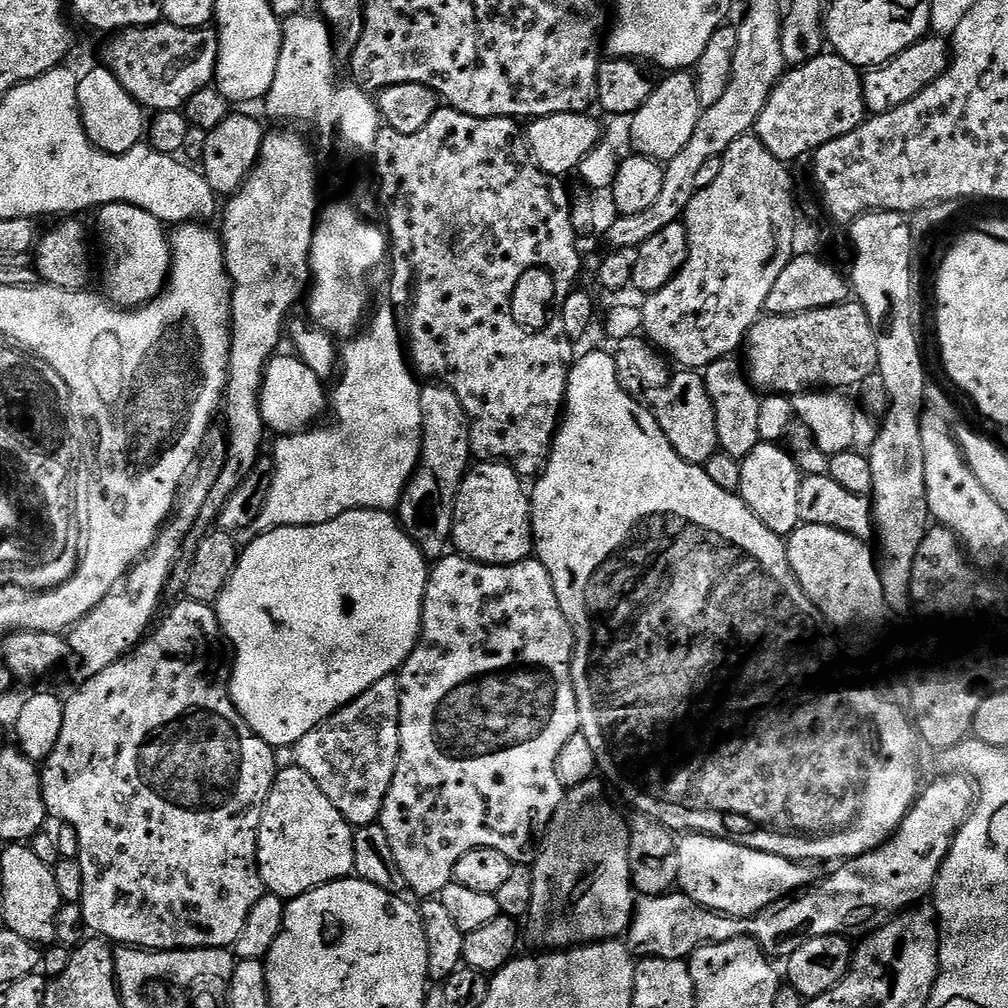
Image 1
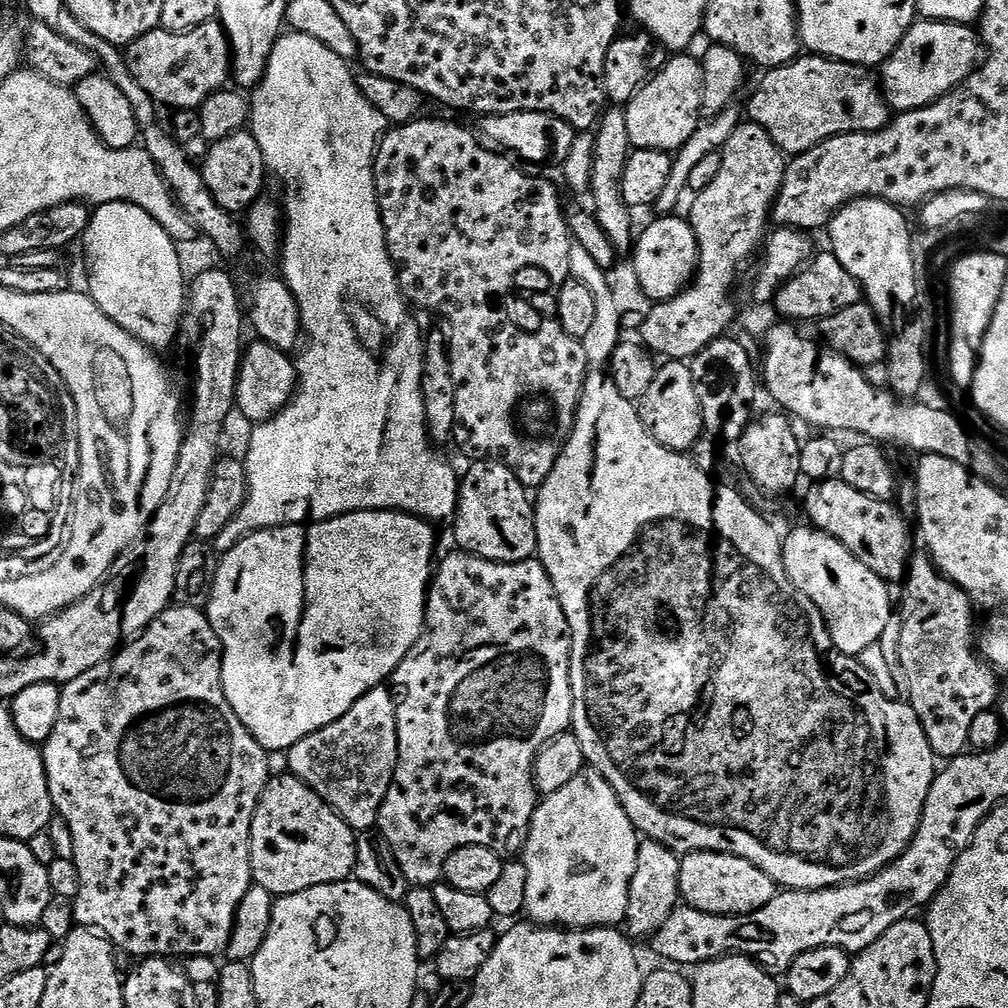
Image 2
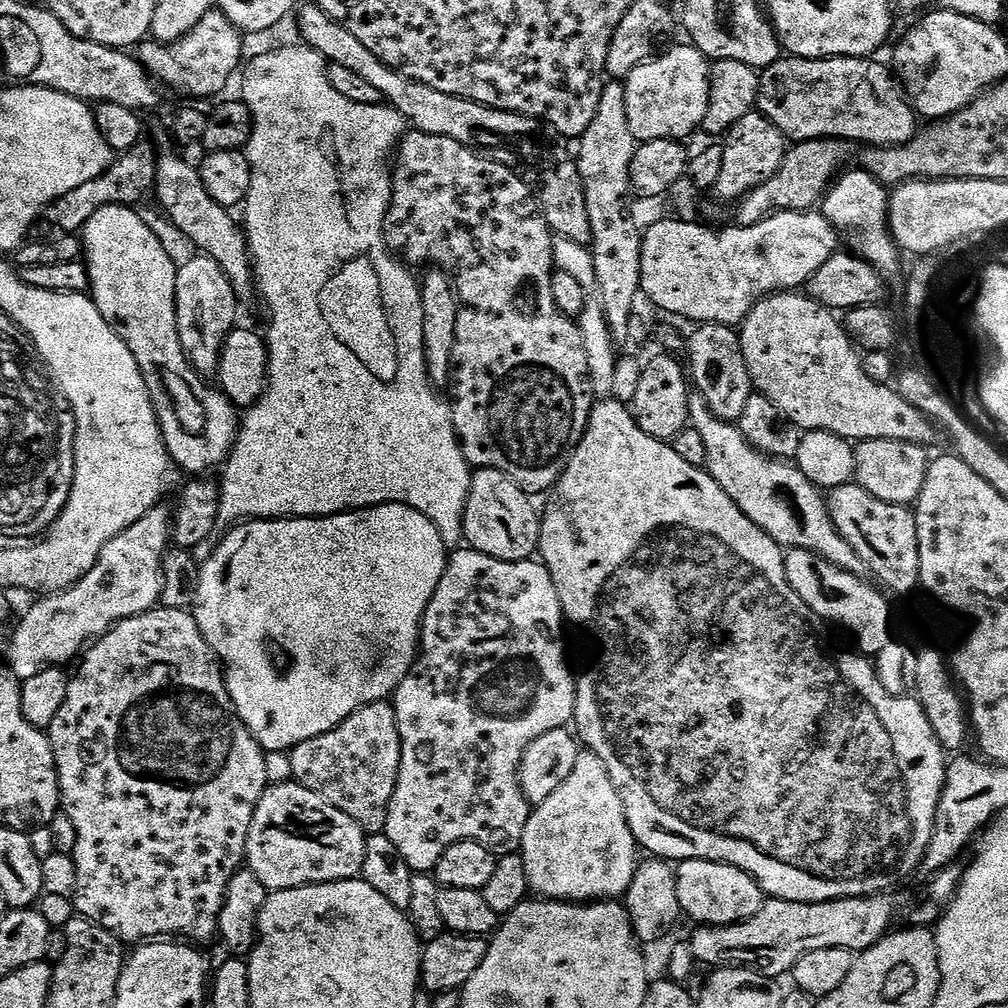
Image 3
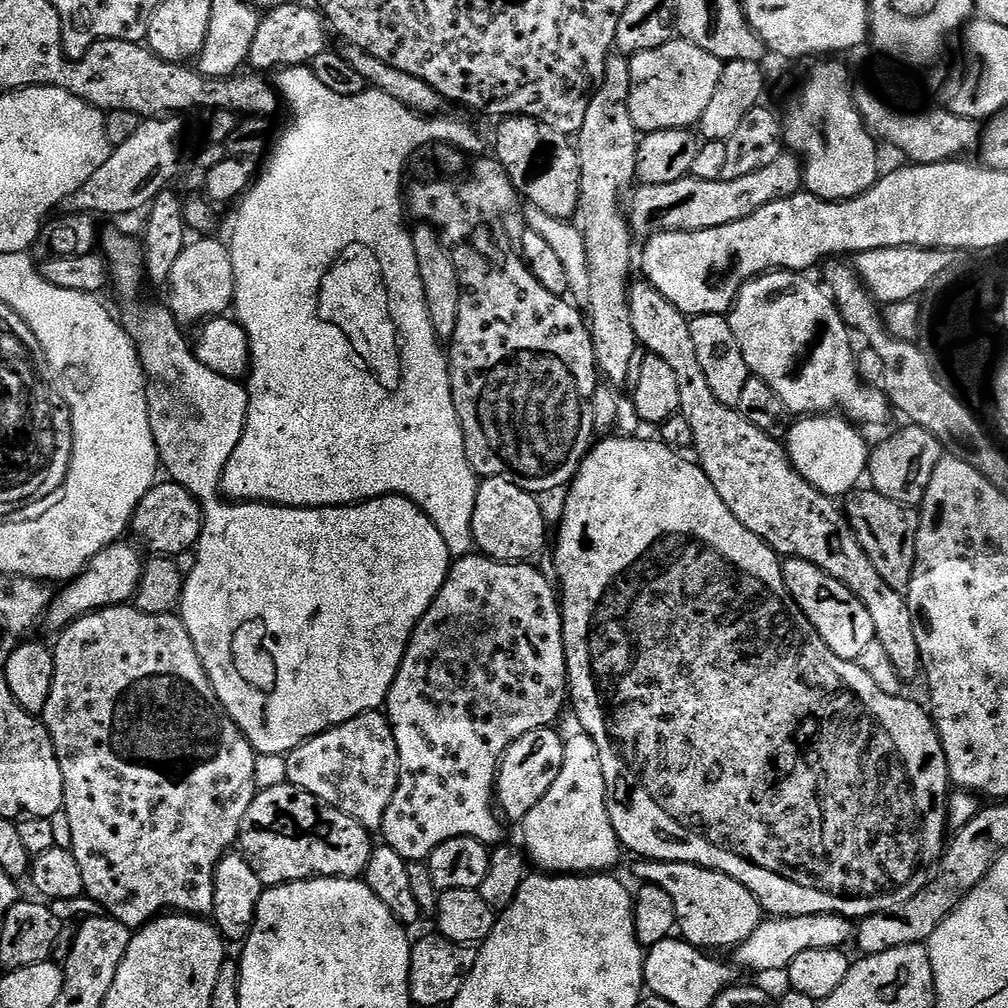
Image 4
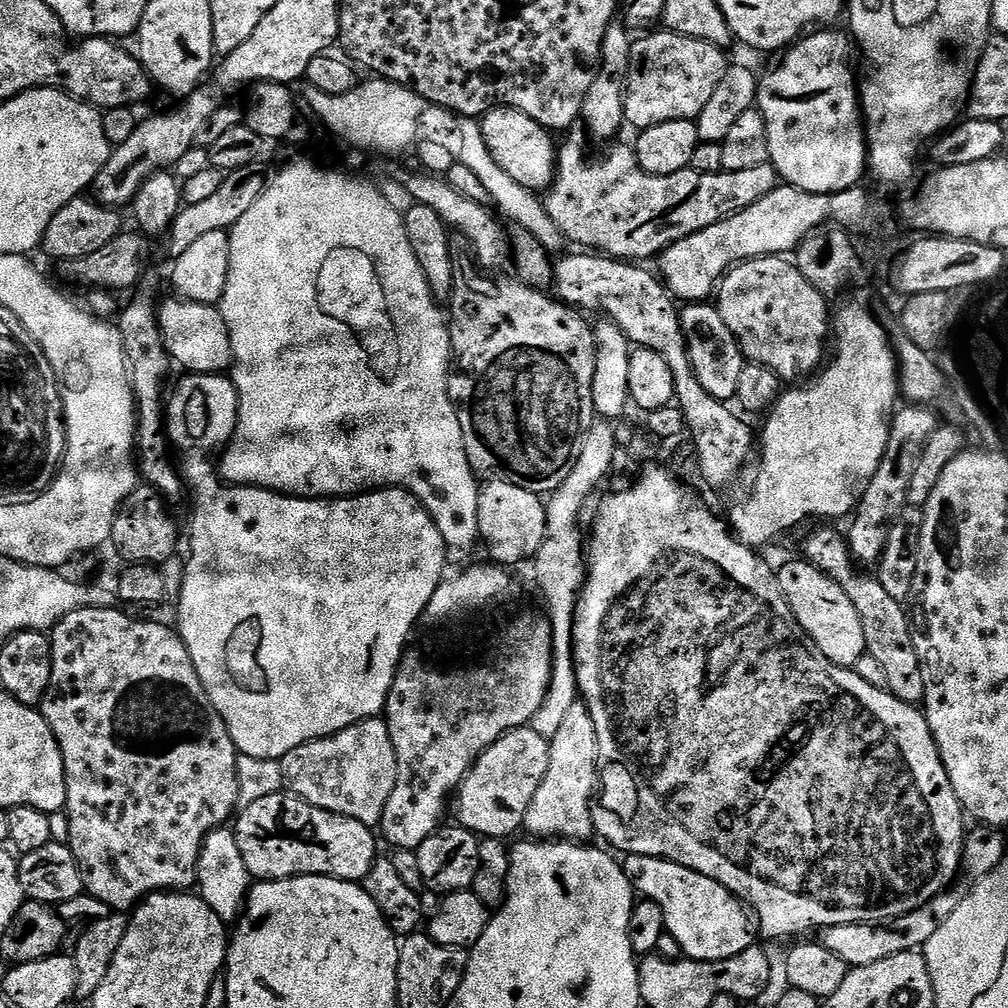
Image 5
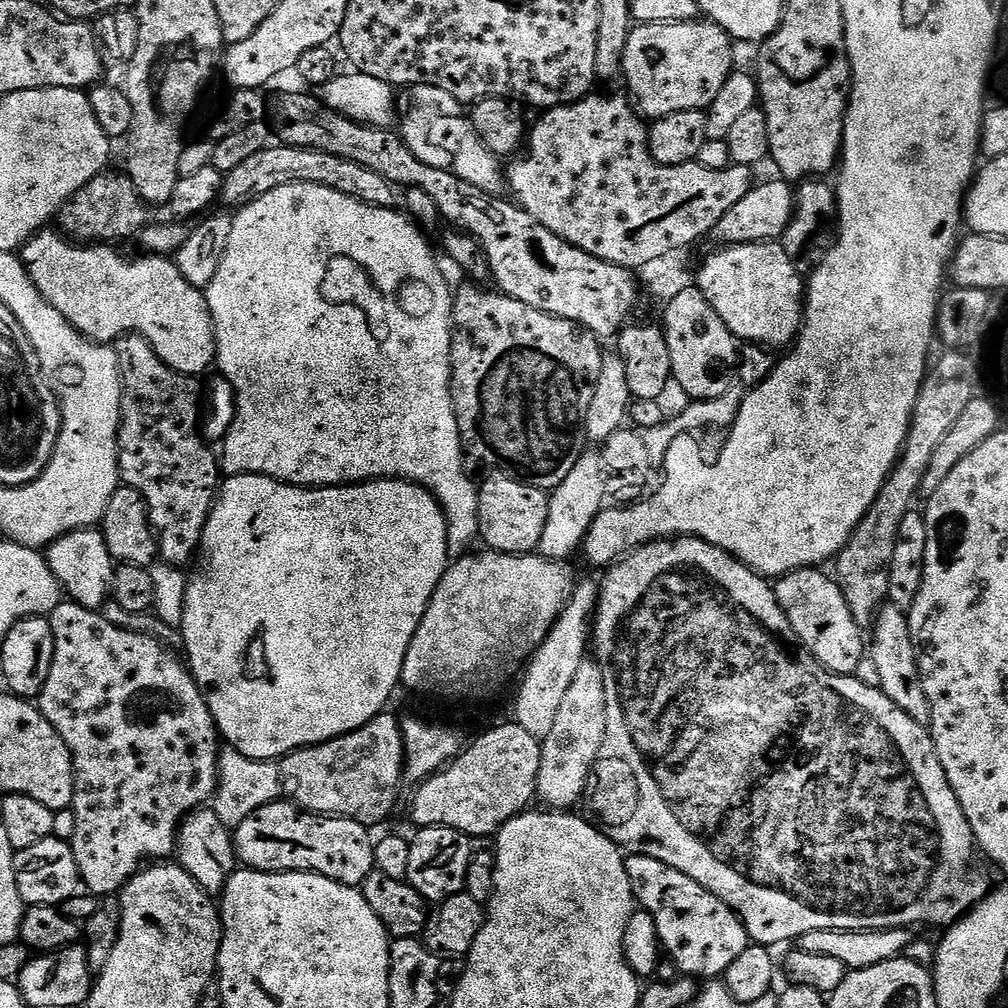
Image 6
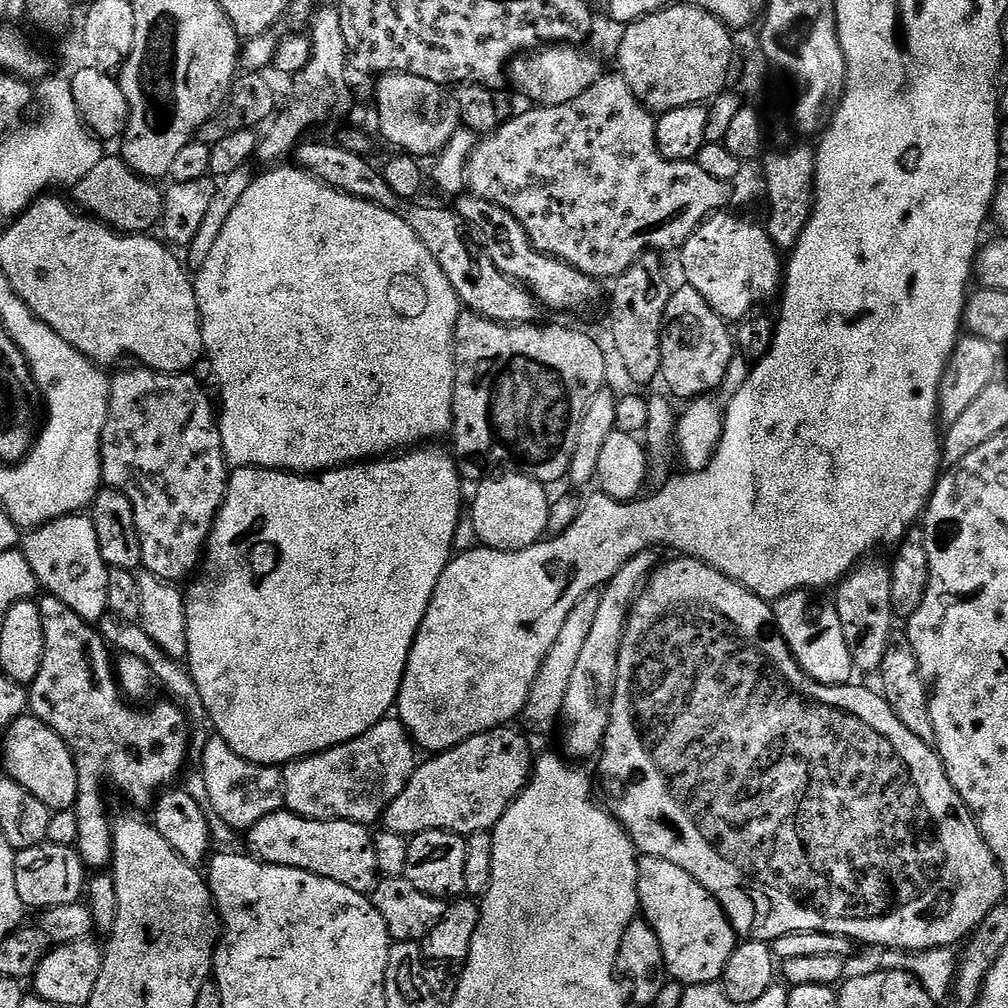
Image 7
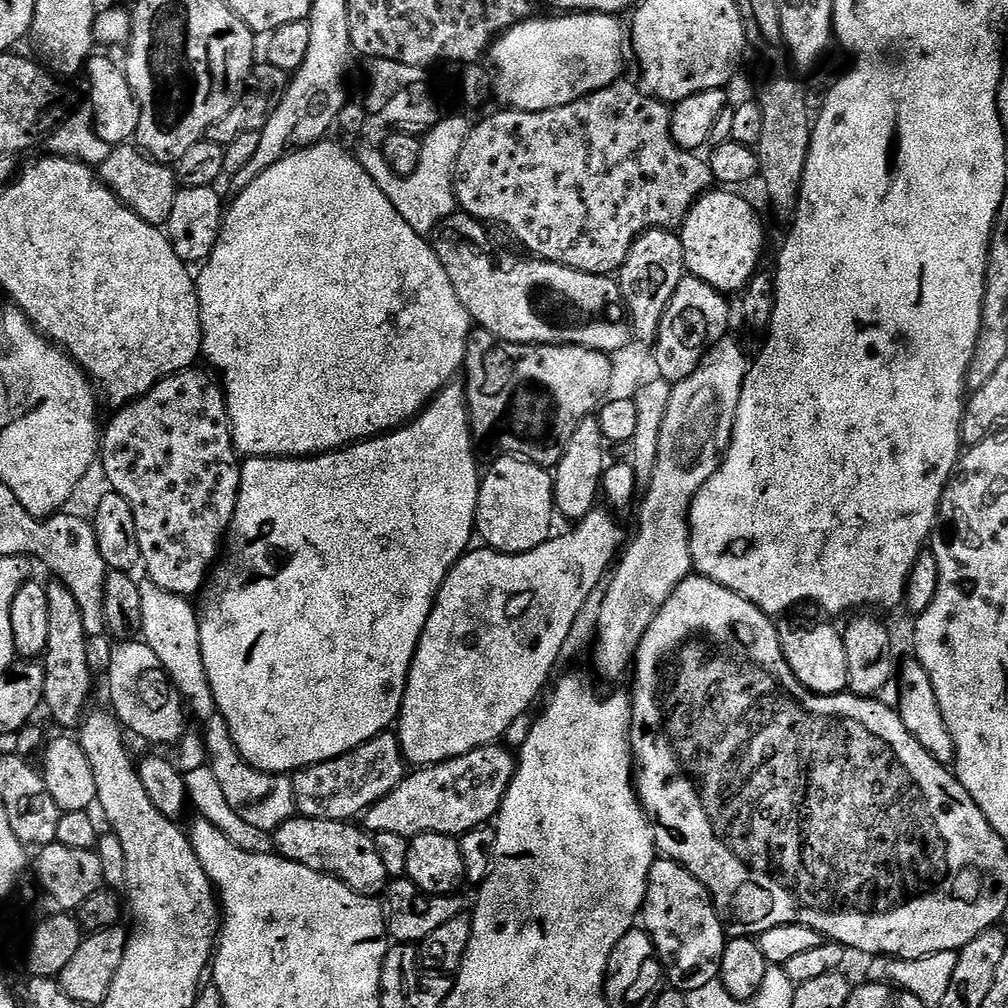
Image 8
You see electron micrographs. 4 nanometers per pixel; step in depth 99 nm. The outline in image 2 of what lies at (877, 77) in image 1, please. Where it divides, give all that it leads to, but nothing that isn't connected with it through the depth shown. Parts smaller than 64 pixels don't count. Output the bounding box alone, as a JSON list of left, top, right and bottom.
[878,19,982,113]

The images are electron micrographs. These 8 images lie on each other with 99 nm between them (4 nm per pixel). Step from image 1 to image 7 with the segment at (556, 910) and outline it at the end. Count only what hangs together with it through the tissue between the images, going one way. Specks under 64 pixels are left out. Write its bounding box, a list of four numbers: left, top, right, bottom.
[562,550,658,762]

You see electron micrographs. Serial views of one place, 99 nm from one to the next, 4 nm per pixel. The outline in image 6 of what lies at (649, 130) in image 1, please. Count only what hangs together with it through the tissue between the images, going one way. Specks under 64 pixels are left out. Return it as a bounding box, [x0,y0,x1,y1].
[622,18,734,121]

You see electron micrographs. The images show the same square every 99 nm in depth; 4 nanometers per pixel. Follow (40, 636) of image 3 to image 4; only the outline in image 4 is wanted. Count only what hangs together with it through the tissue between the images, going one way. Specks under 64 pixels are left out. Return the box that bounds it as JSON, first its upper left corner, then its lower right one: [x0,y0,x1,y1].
[46,542,142,630]

